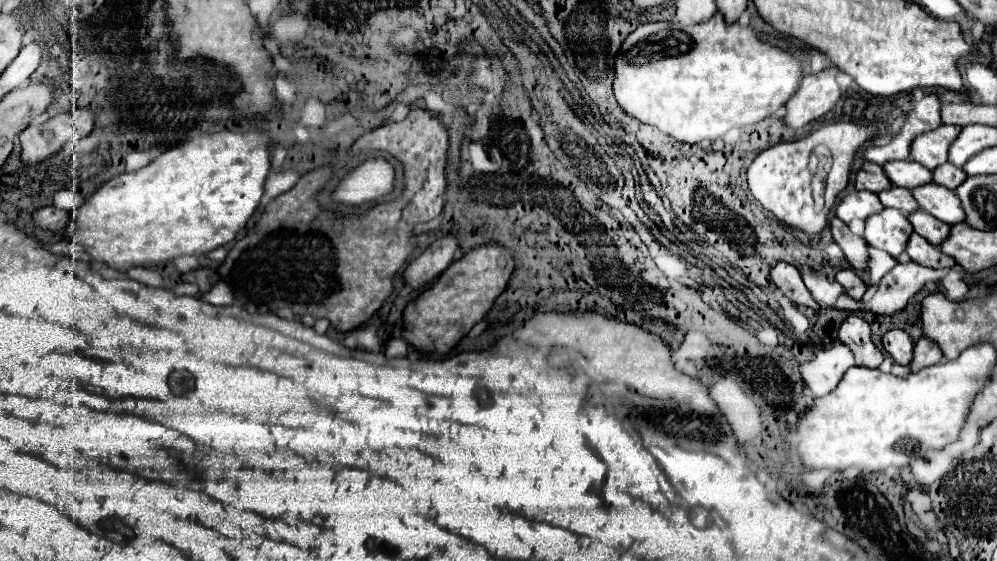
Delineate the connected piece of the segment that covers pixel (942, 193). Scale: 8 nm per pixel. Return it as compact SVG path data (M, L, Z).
M930 182L930 184L924 184L922 188L914 188L912 196L916 198L916 202L920 204L922 210L930 212L938 220L944 220L948 224L958 224L958 222L966 220L964 208L962 208L956 192L952 192L944 186Z

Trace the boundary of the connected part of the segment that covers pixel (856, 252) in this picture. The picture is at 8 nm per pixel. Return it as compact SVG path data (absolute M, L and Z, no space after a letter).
M834 218L832 224L830 224L830 230L832 230L832 236L836 240L836 244L844 250L848 262L856 268L856 270L868 270L868 260L870 260L870 254L868 254L868 242L862 238L862 236L856 236L850 232L850 228Z

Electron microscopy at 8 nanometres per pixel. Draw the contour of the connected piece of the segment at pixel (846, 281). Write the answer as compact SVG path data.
M842 270L836 274L836 280L842 284L844 294L852 296L854 300L860 300L866 292L866 284L858 278L858 274L854 270Z

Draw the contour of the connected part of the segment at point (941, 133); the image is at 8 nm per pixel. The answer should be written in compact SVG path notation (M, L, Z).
M940 126L932 132L920 134L912 142L912 160L926 166L928 170L948 162L948 148L958 138L962 126Z

